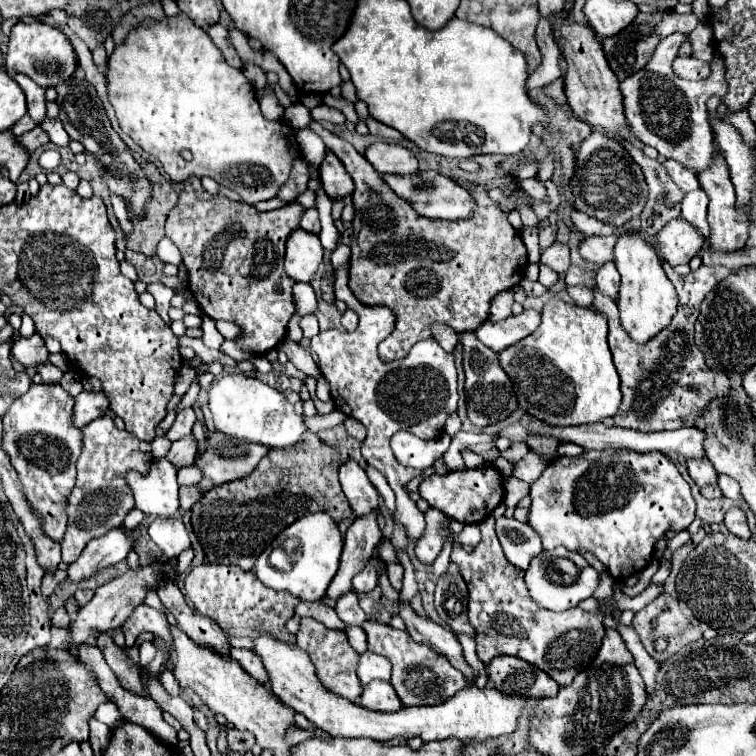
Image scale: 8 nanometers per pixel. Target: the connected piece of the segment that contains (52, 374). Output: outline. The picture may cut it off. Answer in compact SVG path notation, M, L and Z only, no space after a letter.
M50 362L42 364L42 366L38 368L38 374L42 376L42 382L44 382L44 384L58 384L60 378L64 376L64 372L62 372L58 366L50 364Z

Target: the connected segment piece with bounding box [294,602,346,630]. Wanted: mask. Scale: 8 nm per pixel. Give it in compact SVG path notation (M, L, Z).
M300 602L294 612L296 612L296 616L310 616L310 618L318 620L320 624L324 624L326 628L334 630L346 629L346 624L336 616L334 608L330 608L330 606L322 604L322 602L312 602L312 604Z

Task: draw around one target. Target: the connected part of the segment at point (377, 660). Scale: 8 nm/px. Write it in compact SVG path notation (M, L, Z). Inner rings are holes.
M366 650L364 654L360 654L358 678L364 686L372 680L390 680L390 660Z

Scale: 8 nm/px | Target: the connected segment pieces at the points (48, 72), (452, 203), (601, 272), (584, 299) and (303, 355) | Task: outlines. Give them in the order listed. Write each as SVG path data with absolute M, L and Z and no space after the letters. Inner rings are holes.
M40 20L18 22L12 28L10 42L8 42L8 54L6 54L6 68L10 72L22 72L30 76L36 84L40 84L42 88L48 88L48 86L58 86L64 80L68 80L74 72L74 66L76 66L76 52L70 40L60 30Z
M422 170L414 172L410 176L398 176L398 174L384 174L384 182L402 198L406 200L420 216L426 218L440 218L440 220L470 220L476 208L476 200L462 190L458 184L454 184L448 176L434 172L434 170ZM422 200L426 206L422 206Z
M606 262L596 270L596 286L600 292L616 298L620 288L620 274L614 266L614 262Z
M567 286L566 291L578 306L588 308L592 304L592 290L588 286Z
M284 338L284 340L280 342L280 346L278 346L278 348L286 352L288 360L290 360L298 370L302 370L304 374L314 376L314 378L318 378L318 376L320 376L320 370L318 370L318 366L314 364L314 360L312 360L310 352L306 352L300 344L292 342L290 338Z

